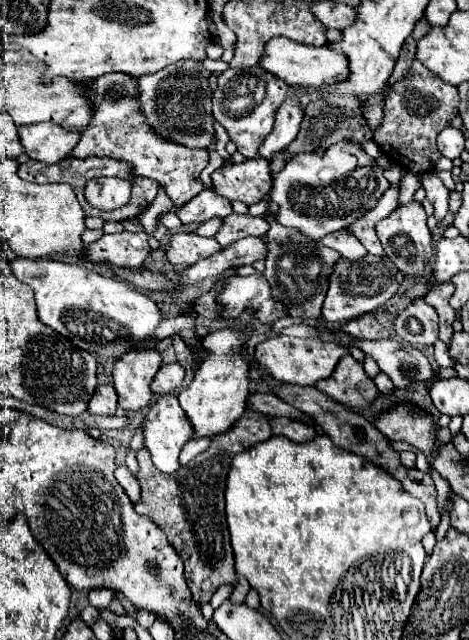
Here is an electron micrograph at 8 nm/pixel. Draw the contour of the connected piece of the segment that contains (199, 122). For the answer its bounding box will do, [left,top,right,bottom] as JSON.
[138,60,216,148]

